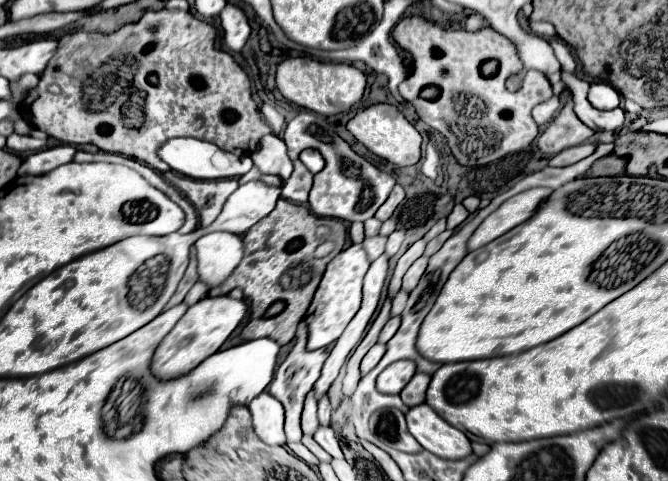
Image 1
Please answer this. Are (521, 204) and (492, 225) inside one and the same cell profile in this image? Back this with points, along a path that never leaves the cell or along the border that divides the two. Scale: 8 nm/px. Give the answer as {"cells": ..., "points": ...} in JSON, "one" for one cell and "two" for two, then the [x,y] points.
{"cells":"one","points":[[506,212]]}

